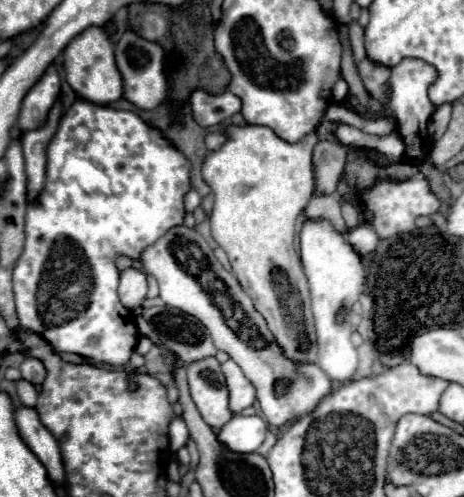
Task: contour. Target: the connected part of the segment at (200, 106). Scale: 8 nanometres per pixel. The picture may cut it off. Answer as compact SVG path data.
M193 90L189 102L193 118L201 128L221 124L241 110L241 100L231 92L209 94L205 90Z

